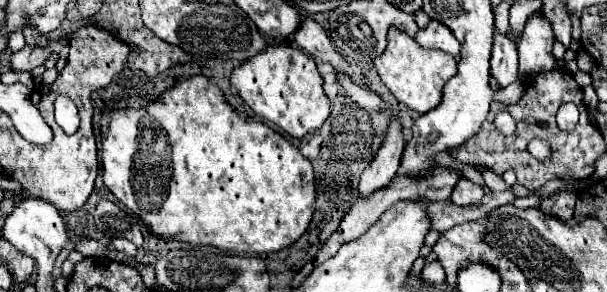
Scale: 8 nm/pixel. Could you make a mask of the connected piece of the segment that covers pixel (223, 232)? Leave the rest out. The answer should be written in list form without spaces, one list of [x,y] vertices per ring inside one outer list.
[[[196,75],[190,79],[180,81],[176,87],[166,91],[158,101],[150,103],[146,109],[108,109],[102,113],[102,167],[104,167],[104,183],[112,191],[112,195],[126,205],[132,213],[136,213],[148,229],[158,237],[168,237],[192,245],[208,245],[218,247],[224,251],[236,251],[236,253],[272,253],[282,251],[296,243],[308,229],[308,223],[314,215],[314,203],[316,203],[316,187],[314,187],[314,171],[312,163],[302,157],[298,147],[294,147],[288,139],[274,133],[268,125],[254,121],[250,117],[240,117],[224,99],[222,91],[212,85],[206,77]]]

